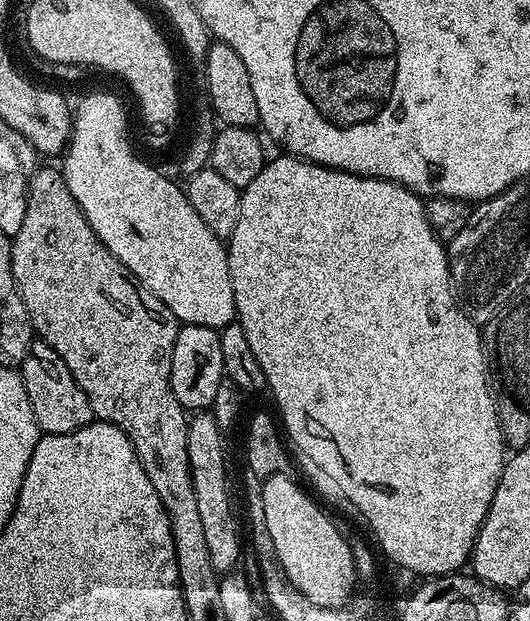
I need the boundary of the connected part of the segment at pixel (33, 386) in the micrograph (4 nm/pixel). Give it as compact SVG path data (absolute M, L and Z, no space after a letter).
M40 338L29 345L29 355L22 358L19 371L23 386L27 386L27 398L31 398L35 422L42 433L67 434L93 423L95 417L91 402L87 402L87 394L83 394L63 358L59 358L59 354L55 354L55 350L51 350L51 346L44 344Z

